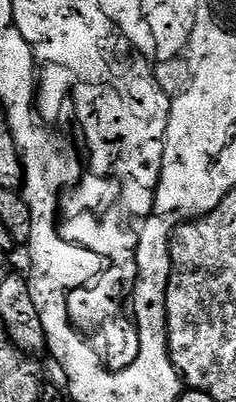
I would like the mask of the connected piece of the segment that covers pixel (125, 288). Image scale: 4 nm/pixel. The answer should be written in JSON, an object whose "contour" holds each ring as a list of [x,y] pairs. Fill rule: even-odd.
{"contour":[[[87,246],[87,253],[95,257],[95,273],[87,280],[81,281],[81,291],[71,295],[73,308],[69,319],[65,319],[77,338],[77,343],[93,354],[97,368],[103,371],[117,369],[117,373],[127,371],[133,363],[133,357],[139,353],[139,337],[137,337],[137,281],[133,281],[135,273],[135,253],[129,247],[126,253],[114,253],[109,259],[106,253]]]}

